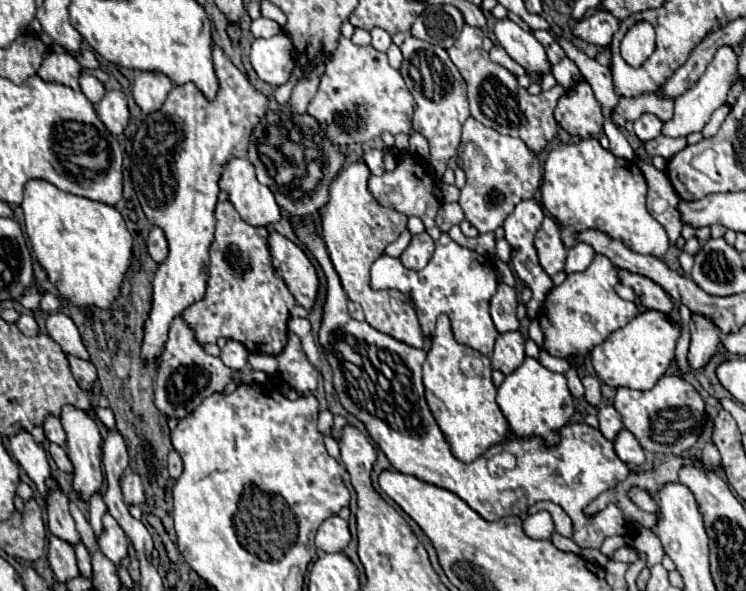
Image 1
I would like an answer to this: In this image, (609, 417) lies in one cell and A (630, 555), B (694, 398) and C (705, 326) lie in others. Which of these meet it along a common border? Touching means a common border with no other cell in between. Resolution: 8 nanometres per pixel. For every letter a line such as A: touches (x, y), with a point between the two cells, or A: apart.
A: apart
B: touches (619, 413)
C: apart

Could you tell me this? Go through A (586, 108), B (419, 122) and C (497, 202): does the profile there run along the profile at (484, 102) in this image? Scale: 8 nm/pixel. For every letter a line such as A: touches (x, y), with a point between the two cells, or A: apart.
A: touches (558, 101)
B: touches (462, 78)
C: touches (504, 134)

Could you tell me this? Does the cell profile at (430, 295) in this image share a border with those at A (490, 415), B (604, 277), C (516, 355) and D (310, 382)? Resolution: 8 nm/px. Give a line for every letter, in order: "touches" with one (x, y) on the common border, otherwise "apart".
A: touches (454, 335)
B: apart
C: touches (493, 344)
D: apart

